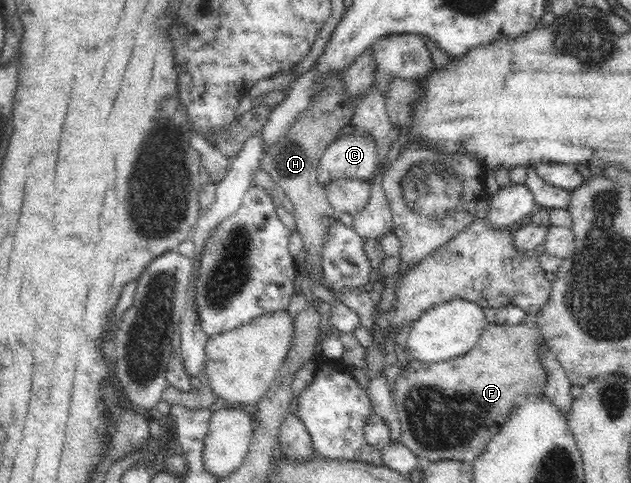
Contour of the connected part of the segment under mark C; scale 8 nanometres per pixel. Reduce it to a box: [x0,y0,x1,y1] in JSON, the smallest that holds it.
[318,128,378,184]

